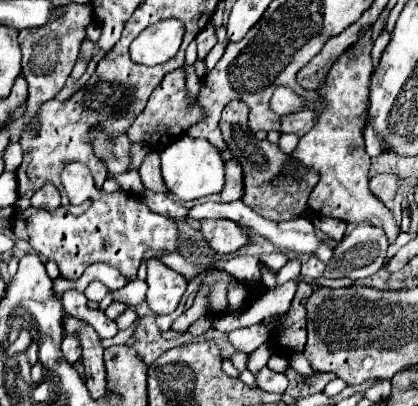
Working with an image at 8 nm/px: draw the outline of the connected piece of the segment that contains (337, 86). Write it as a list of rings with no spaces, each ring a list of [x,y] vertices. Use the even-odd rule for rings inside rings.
[[[371,26],[359,34],[357,42],[347,48],[339,60],[329,68],[323,84],[317,88],[319,92],[319,108],[315,126],[299,140],[297,148],[289,156],[287,172],[295,172],[295,168],[311,168],[319,172],[319,182],[311,190],[311,196],[307,200],[307,206],[317,216],[337,218],[349,224],[361,224],[369,222],[373,226],[379,226],[385,230],[389,242],[397,238],[401,232],[399,226],[393,220],[393,214],[389,208],[379,202],[371,190],[369,190],[369,156],[365,152],[365,138],[363,130],[367,124],[367,104],[369,104],[369,78],[373,72],[371,62]]]

